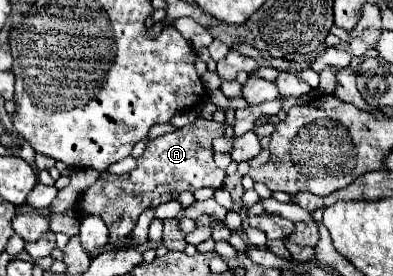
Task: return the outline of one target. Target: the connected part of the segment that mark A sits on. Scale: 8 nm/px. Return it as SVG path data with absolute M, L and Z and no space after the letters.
M197 117L195 123L175 129L173 133L165 133L157 139L151 139L137 159L137 167L125 175L101 173L95 185L87 187L87 191L79 199L79 209L83 213L97 213L109 227L109 245L121 247L123 239L131 235L137 225L139 215L147 207L157 207L171 199L177 199L183 191L195 191L201 187L219 189L223 185L223 171L219 171L213 163L213 147L211 141L224 134L224 124Z

